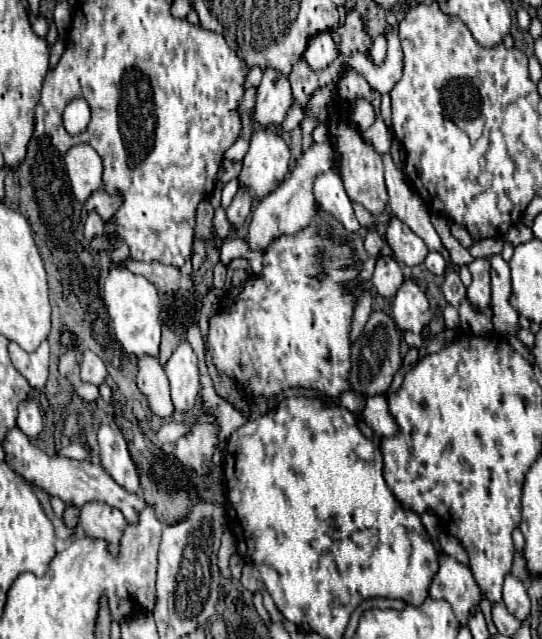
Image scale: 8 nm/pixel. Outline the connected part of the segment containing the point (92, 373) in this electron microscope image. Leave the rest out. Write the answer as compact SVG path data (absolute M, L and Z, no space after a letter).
M90 350L84 352L82 362L80 362L80 378L82 382L90 382L94 386L100 386L106 378L106 366L104 362Z

